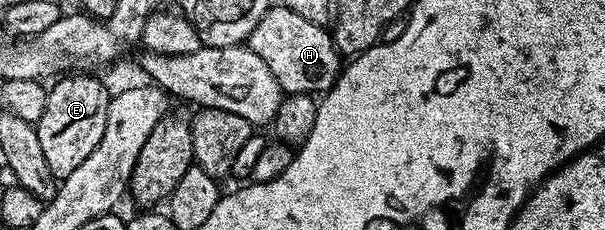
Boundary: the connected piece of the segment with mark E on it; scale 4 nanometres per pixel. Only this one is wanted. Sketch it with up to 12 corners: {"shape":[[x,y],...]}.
{"shape":[[93,74],[47,91],[36,130],[60,182],[91,158],[111,92]]}

